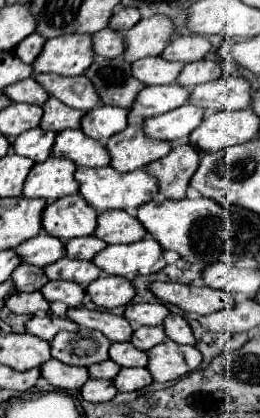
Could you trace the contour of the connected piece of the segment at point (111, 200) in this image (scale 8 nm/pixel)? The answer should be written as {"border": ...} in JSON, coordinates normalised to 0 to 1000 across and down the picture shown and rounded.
{"border":[[[392,400],[392,404],[300,404],[292,409],[292,433],[308,438],[308,462],[315,471],[377,500],[377,510],[415,505],[415,500],[531,500],[554,486],[585,481],[608,467],[608,433],[554,404],[523,404],[500,414],[454,414],[431,400]]]}

